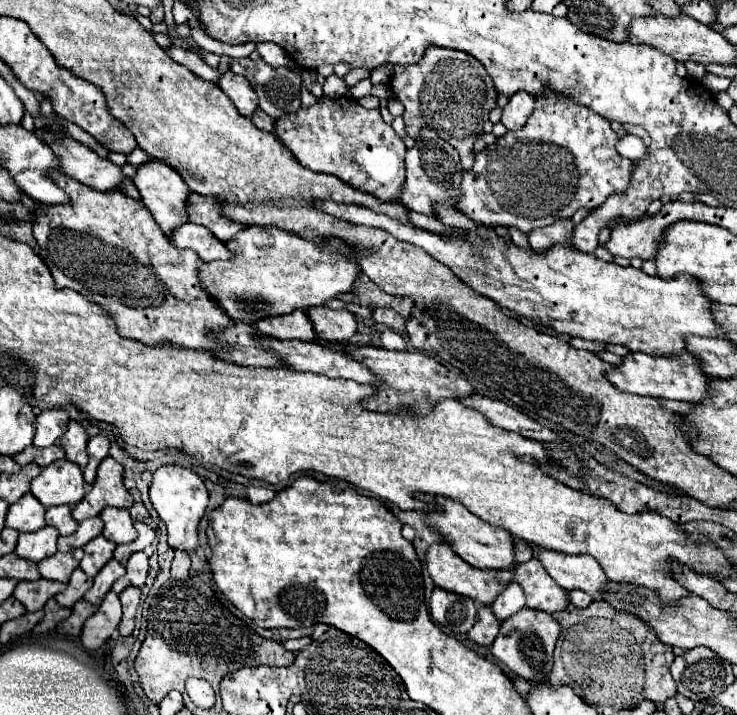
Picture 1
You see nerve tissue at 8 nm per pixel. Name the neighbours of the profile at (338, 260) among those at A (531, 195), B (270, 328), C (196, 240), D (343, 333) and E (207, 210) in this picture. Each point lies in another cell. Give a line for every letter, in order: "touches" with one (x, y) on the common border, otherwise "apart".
A: apart
B: touches (279, 314)
C: touches (221, 260)
D: touches (313, 306)
E: touches (236, 235)

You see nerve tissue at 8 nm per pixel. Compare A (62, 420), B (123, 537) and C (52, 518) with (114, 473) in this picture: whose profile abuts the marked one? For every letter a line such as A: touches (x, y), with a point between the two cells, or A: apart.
A: apart
B: touches (113, 506)
C: touches (73, 517)

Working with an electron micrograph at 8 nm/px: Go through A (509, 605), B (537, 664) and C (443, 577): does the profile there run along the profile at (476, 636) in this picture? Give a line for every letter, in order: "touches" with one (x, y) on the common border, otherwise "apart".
A: touches (495, 614)
B: touches (497, 634)
C: touches (485, 603)

